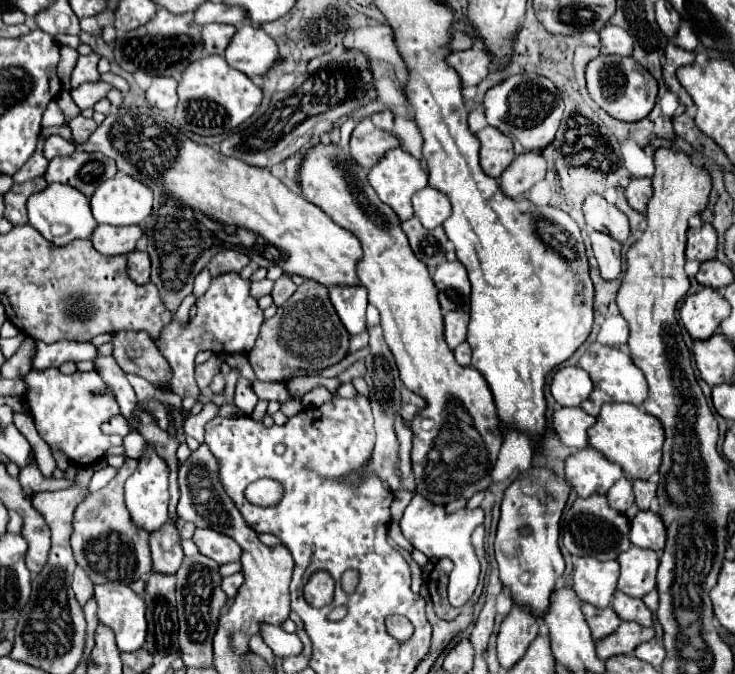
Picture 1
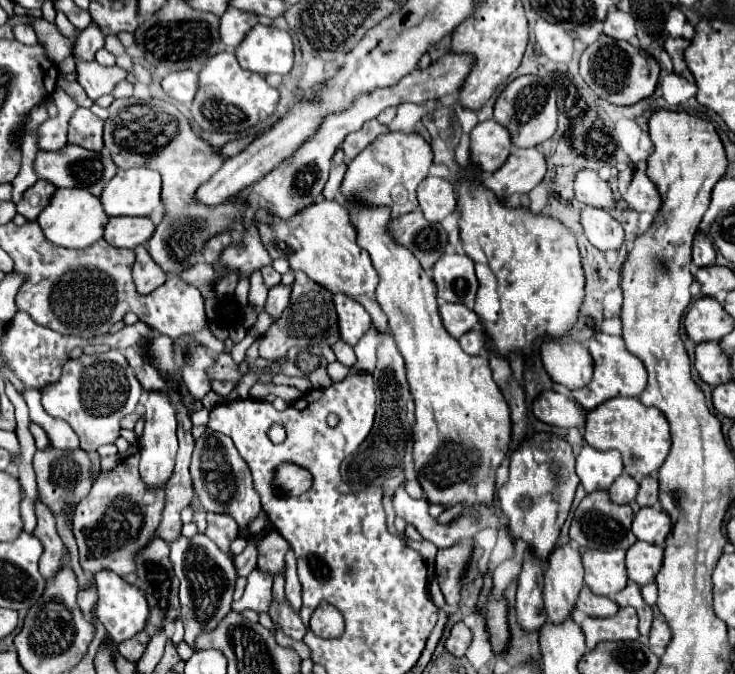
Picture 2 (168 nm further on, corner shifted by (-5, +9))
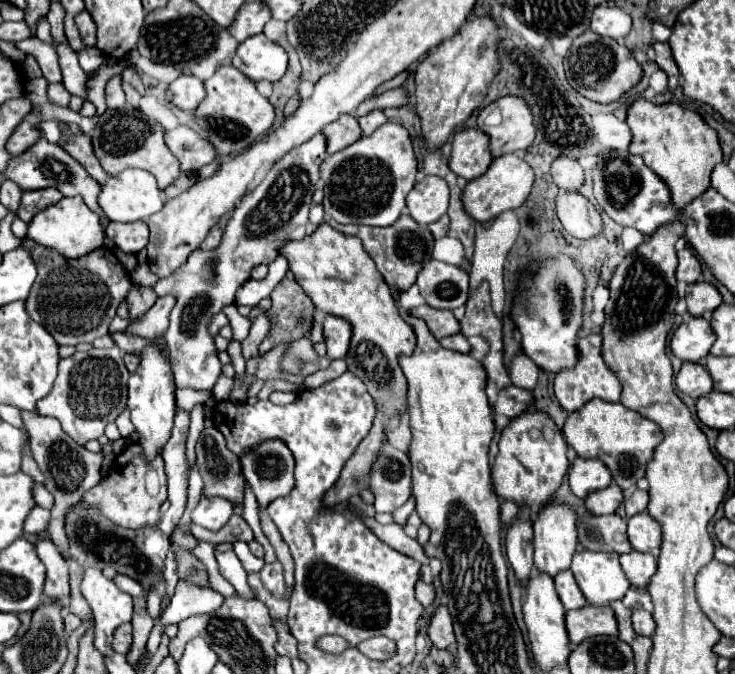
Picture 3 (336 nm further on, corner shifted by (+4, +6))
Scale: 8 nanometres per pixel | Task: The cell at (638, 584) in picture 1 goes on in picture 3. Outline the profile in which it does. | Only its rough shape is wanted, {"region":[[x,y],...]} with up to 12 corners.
{"region":[[638,550],[622,554],[620,564],[634,588],[646,588],[656,558]]}

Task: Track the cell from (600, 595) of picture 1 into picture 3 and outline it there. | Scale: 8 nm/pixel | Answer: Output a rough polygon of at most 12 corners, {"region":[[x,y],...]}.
{"region":[[578,552],[570,570],[588,604],[624,598],[618,554]]}

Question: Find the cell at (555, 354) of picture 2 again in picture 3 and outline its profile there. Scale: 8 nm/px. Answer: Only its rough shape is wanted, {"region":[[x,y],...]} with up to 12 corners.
{"region":[[568,256],[522,280],[512,318],[548,374],[574,368],[584,276]]}

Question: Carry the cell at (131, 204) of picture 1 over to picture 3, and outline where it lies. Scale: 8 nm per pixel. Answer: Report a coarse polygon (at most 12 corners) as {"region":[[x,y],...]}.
{"region":[[128,168],[98,204],[108,220],[148,220],[162,208],[156,178]]}

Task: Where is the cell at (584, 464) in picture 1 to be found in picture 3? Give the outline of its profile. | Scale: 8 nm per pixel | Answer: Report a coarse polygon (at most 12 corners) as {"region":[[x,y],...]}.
{"region":[[576,458],[570,488],[576,496],[608,488],[610,470],[598,458]]}

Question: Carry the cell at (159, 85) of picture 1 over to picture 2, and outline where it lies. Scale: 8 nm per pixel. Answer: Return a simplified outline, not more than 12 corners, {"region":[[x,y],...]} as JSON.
{"region":[[195,71],[169,73],[161,85],[187,105],[197,93]]}

